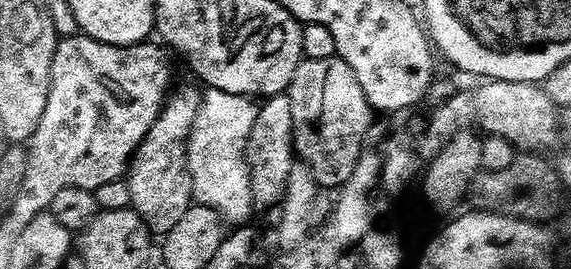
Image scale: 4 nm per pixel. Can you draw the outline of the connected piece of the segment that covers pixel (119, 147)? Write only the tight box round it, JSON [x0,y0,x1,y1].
[31,35,171,208]

